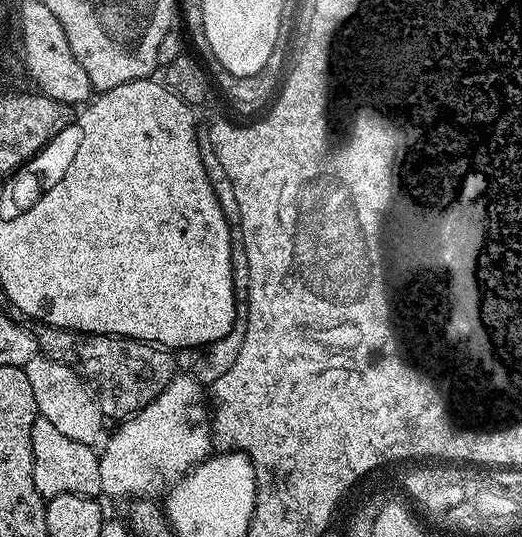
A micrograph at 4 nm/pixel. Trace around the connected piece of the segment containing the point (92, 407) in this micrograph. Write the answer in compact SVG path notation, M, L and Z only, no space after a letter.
M42 355L29 358L25 368L29 384L33 387L33 399L37 399L39 416L49 419L49 423L53 423L53 427L57 427L57 431L62 431L68 439L77 439L77 443L94 446L105 418L82 379L69 367Z

